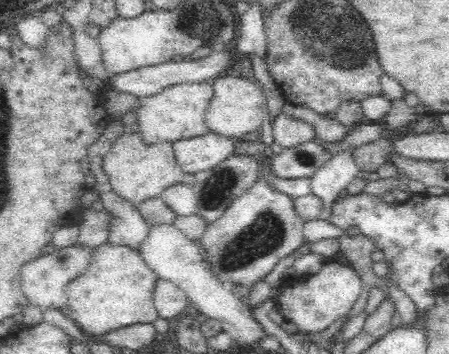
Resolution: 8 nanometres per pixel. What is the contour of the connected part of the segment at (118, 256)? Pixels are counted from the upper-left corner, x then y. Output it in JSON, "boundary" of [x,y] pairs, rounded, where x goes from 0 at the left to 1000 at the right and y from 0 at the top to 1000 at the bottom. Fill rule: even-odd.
{"boundary":[[[238,681],[209,701],[200,749],[183,777],[147,805],[143,839],[151,856],[140,873],[178,929],[223,955],[241,935],[301,912],[343,912],[352,876],[343,867],[341,828],[354,782],[318,734],[310,706],[254,692]]]}

